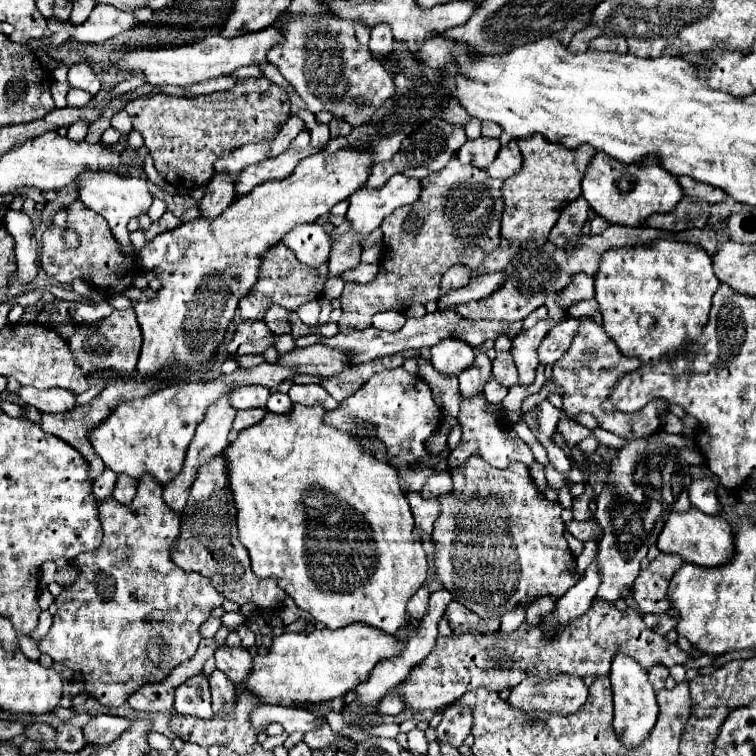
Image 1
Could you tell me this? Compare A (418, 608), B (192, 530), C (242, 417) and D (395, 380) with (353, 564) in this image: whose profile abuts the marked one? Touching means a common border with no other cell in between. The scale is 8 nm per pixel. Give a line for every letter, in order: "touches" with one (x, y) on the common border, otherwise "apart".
A: touches (407, 604)
B: touches (238, 537)
C: touches (254, 424)
D: touches (344, 432)

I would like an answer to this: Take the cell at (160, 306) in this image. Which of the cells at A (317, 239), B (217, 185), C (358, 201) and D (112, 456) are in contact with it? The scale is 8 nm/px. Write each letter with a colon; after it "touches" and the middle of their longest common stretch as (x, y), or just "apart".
A: touches (296, 226)
B: touches (221, 212)
C: touches (355, 192)
D: touches (181, 380)

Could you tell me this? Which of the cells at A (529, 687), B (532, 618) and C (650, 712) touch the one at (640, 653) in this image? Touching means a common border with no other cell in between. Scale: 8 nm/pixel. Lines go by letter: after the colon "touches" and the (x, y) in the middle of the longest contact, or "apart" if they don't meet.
A: touches (548, 679)
B: touches (530, 625)
C: touches (628, 656)

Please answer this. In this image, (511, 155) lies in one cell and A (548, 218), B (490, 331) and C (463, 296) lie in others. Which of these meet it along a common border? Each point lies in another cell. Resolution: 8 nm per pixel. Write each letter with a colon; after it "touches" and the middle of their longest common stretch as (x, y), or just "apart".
A: touches (522, 160)
B: apart
C: apart

